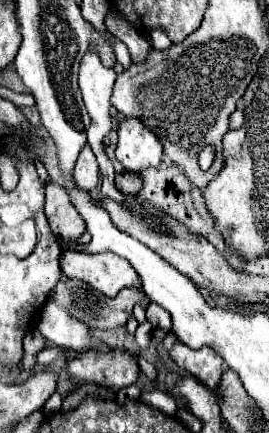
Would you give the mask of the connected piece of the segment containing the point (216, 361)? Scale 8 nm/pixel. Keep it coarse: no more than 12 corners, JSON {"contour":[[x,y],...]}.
{"contour":[[174,341],[170,359],[208,389],[218,389],[224,359]]}

